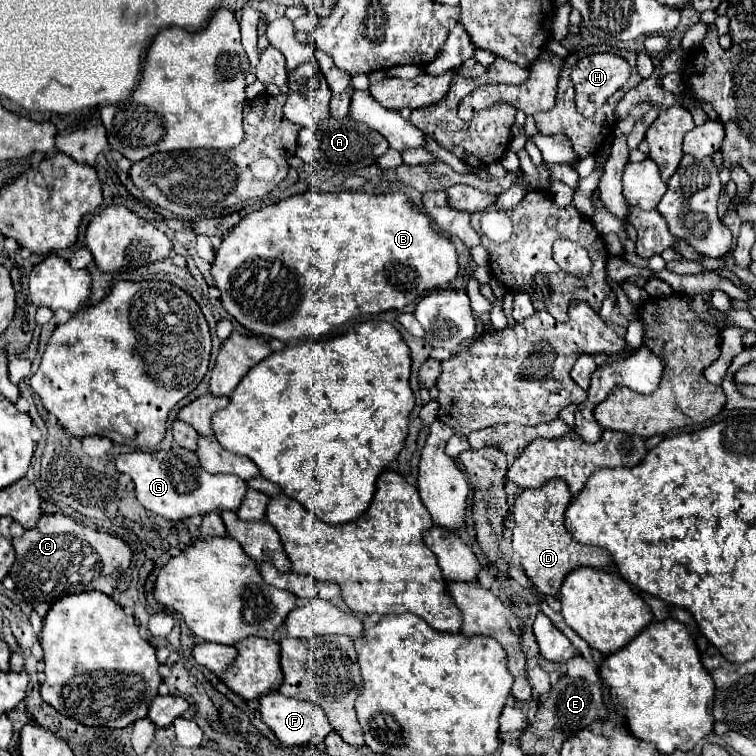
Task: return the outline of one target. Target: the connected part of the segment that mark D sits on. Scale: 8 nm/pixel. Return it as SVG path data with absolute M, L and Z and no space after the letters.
M551 480L537 490L523 490L515 500L515 524L513 524L513 550L521 556L521 566L525 568L527 578L543 596L559 598L561 584L567 572L589 566L597 570L611 570L613 562L611 556L603 548L583 546L571 540L569 532L565 530L565 512L571 504L571 494L567 492L567 484L563 480Z

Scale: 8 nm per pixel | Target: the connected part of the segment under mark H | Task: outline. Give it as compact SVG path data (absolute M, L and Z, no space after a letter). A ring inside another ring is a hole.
M591 54L581 58L571 72L577 110L583 116L593 116L593 112L627 82L629 74L629 64L615 54Z

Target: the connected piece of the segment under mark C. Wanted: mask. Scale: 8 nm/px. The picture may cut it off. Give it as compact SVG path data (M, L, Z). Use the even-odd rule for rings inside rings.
M43 514L35 528L25 530L19 538L13 538L13 548L17 552L17 560L9 576L23 600L41 618L45 618L55 600L69 594L99 590L113 596L117 582L129 568L133 556L129 544L125 544L119 536L97 532L63 514Z

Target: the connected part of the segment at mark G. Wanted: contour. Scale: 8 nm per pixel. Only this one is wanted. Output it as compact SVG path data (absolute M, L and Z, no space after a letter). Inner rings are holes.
M173 446L171 450L159 452L127 452L119 454L115 460L119 472L127 472L135 482L137 500L147 510L169 518L169 520L185 520L191 516L205 516L217 510L237 512L247 484L233 474L209 474L201 464L195 452Z

